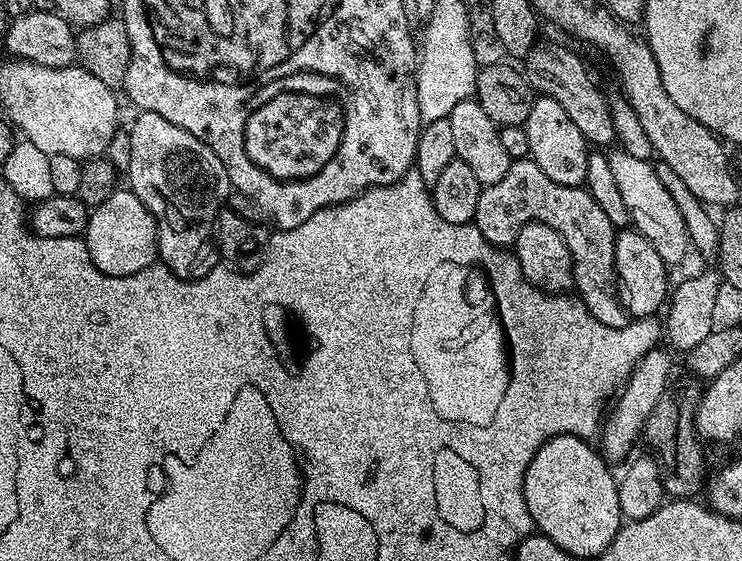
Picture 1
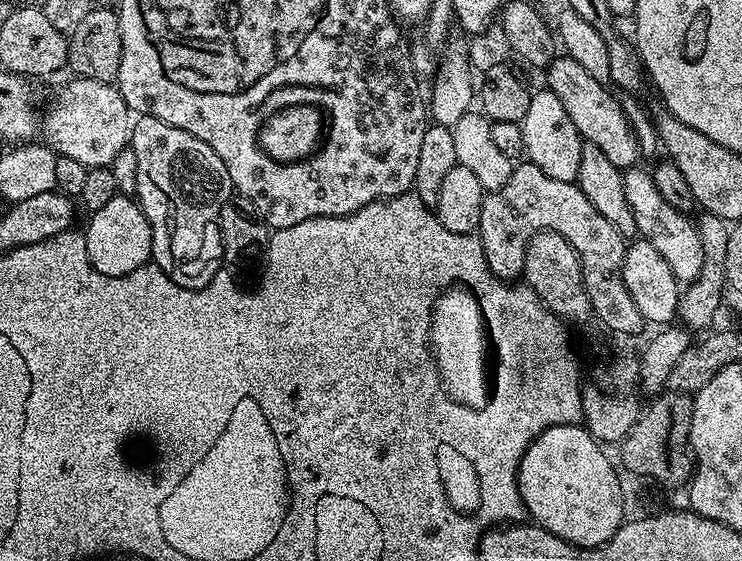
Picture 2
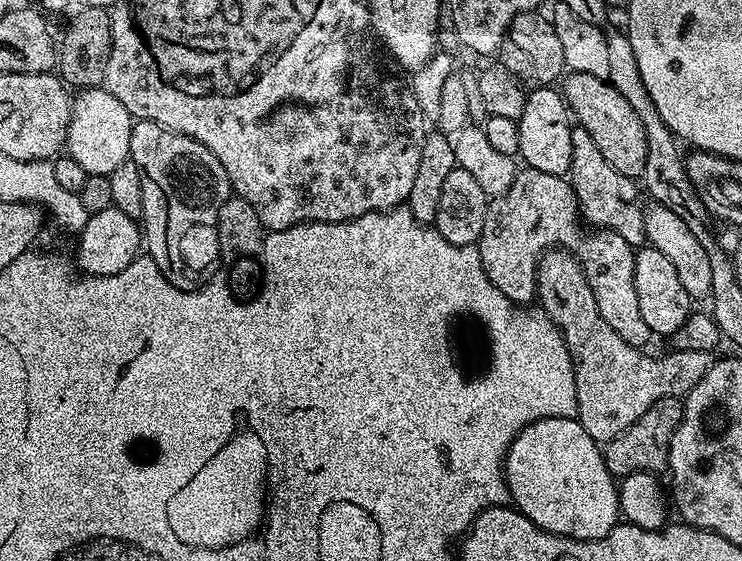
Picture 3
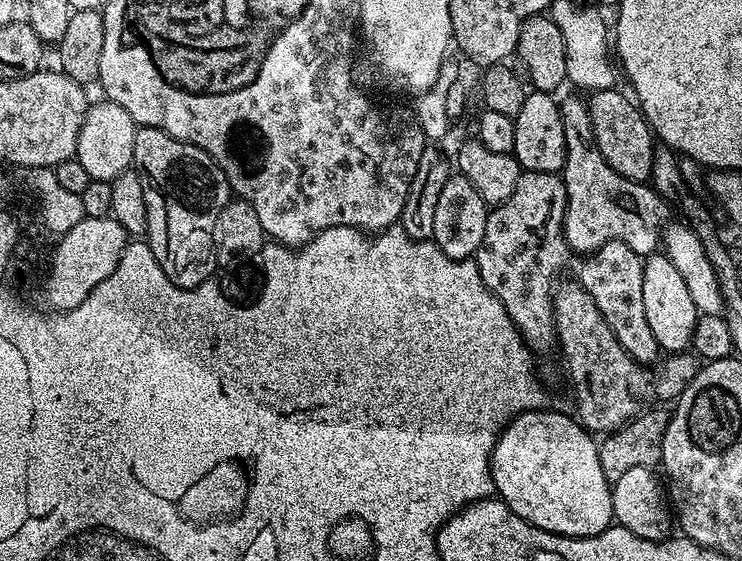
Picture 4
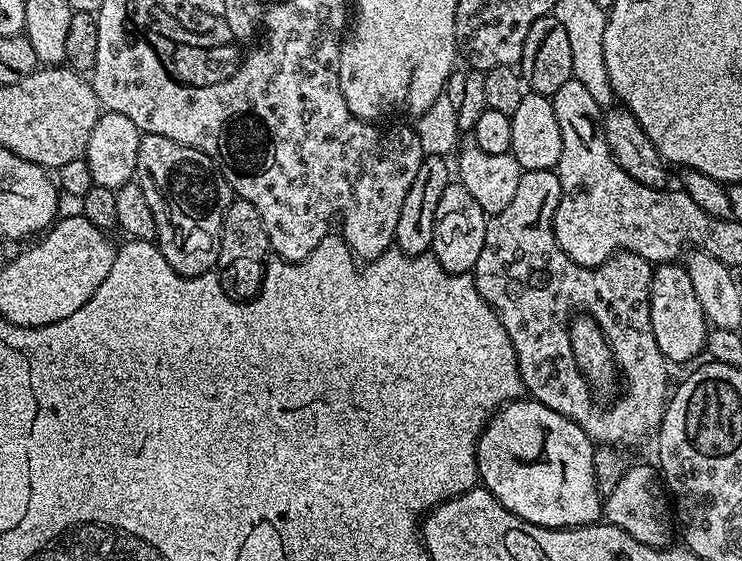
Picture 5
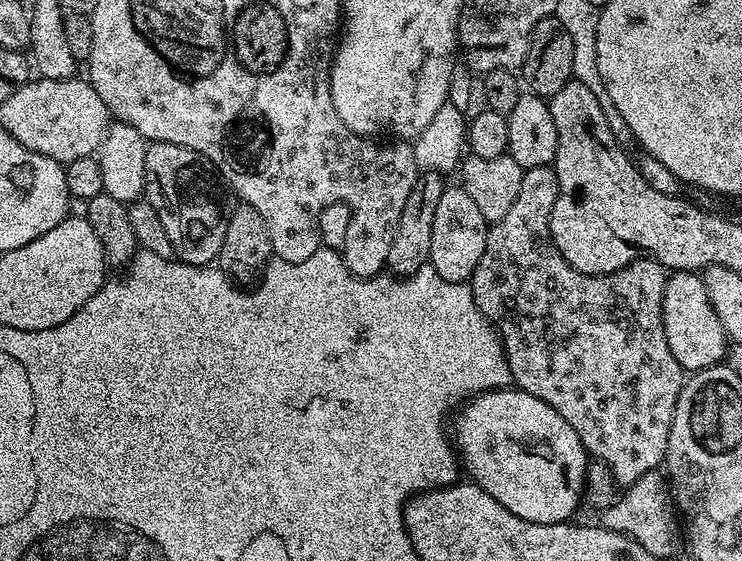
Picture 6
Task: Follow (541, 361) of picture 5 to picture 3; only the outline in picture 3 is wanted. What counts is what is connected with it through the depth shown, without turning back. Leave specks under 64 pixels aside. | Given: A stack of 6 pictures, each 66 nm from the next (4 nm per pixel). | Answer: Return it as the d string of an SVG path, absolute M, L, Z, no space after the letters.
M521 167L514 182L510 182L510 190L488 201L486 223L478 241L486 278L512 303L531 305L531 300L533 303L537 299L536 265L545 252L559 246L579 260L590 290L594 290L594 302L602 310L602 318L622 334L627 344L643 349L650 333L638 306L638 290L634 290L634 245L617 232L588 230L584 233L583 227L580 203L565 177Z

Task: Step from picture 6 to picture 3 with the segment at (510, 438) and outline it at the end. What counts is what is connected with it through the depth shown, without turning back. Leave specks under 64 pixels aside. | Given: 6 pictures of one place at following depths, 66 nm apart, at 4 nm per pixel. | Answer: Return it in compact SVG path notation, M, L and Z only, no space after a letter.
M542 418L538 422L526 425L516 435L511 446L508 447L508 457L504 459L504 481L508 484L508 494L511 503L515 505L521 514L534 521L542 530L553 532L559 536L569 536L571 540L597 540L602 538L606 534L610 534L610 530L616 527L622 516L618 484L612 472L606 466L601 445L594 438L590 438L590 434L586 434L586 430L580 425L579 420L575 418Z

